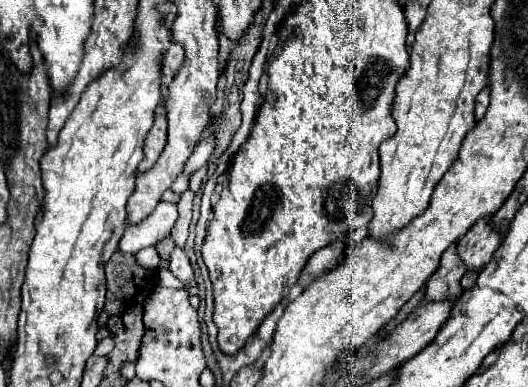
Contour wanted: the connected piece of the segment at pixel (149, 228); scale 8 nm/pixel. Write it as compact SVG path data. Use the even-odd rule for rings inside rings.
M159 201L155 211L147 219L125 227L125 233L119 243L121 251L123 253L137 253L139 249L145 247L145 243L157 243L157 239L163 239L165 235L171 233L177 217L179 217L177 203Z

